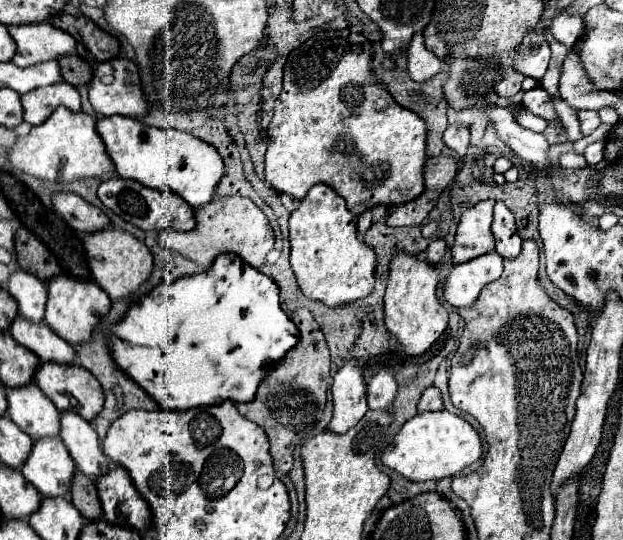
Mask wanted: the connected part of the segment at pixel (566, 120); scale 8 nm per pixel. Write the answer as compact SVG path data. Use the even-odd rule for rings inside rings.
M552 95L552 103L554 103L554 109L558 109L558 117L560 117L560 121L564 123L564 127L566 127L566 131L568 131L568 137L570 137L572 141L580 141L580 139L584 137L584 133L582 133L582 129L580 129L580 119L578 119L576 111L570 109L570 107L560 99L560 95Z

